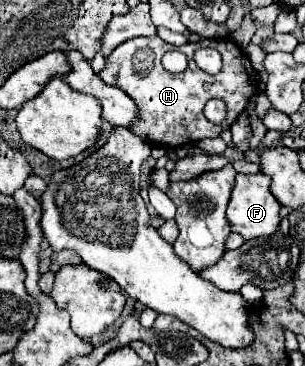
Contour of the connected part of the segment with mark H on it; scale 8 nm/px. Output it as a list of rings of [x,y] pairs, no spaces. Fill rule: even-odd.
[[[159,36],[133,38],[127,40],[125,44],[119,44],[105,58],[105,68],[99,72],[99,76],[107,84],[119,86],[137,104],[141,120],[133,124],[131,132],[143,140],[149,140],[153,144],[165,144],[171,148],[185,146],[189,142],[197,142],[203,138],[217,138],[223,130],[227,130],[237,120],[237,116],[249,104],[253,92],[259,88],[259,74],[253,70],[249,58],[231,38],[227,38],[227,42],[221,38],[189,42],[179,48],[163,42]],[[205,46],[219,50],[219,54],[223,56],[223,68],[215,76],[203,72],[193,60],[193,52]],[[167,50],[179,50],[187,56],[187,68],[181,74],[171,74],[161,66],[161,56]],[[211,98],[219,98],[227,104],[227,116],[221,124],[213,124],[203,116],[203,106]]]

